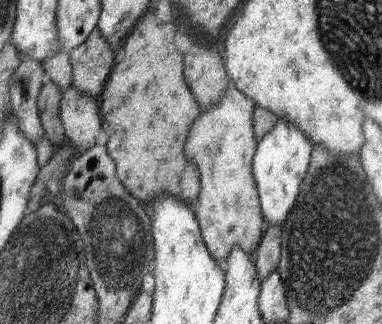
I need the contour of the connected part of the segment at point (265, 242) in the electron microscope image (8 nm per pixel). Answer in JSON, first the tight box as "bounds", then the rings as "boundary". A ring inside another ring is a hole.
{"bounds":[253,225,281,282],"boundary":[[[266,225],[260,246],[253,258],[261,282],[264,282],[274,270],[278,270],[281,250],[281,226]]]}

